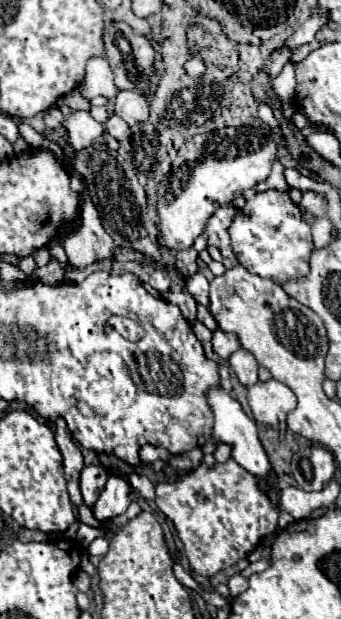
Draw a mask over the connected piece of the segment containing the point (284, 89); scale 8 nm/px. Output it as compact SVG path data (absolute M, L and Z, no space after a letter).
M287 63L283 67L283 71L279 73L279 77L273 79L273 91L281 99L281 105L285 105L285 103L293 105L293 99L295 99L295 71L293 71L293 63Z

